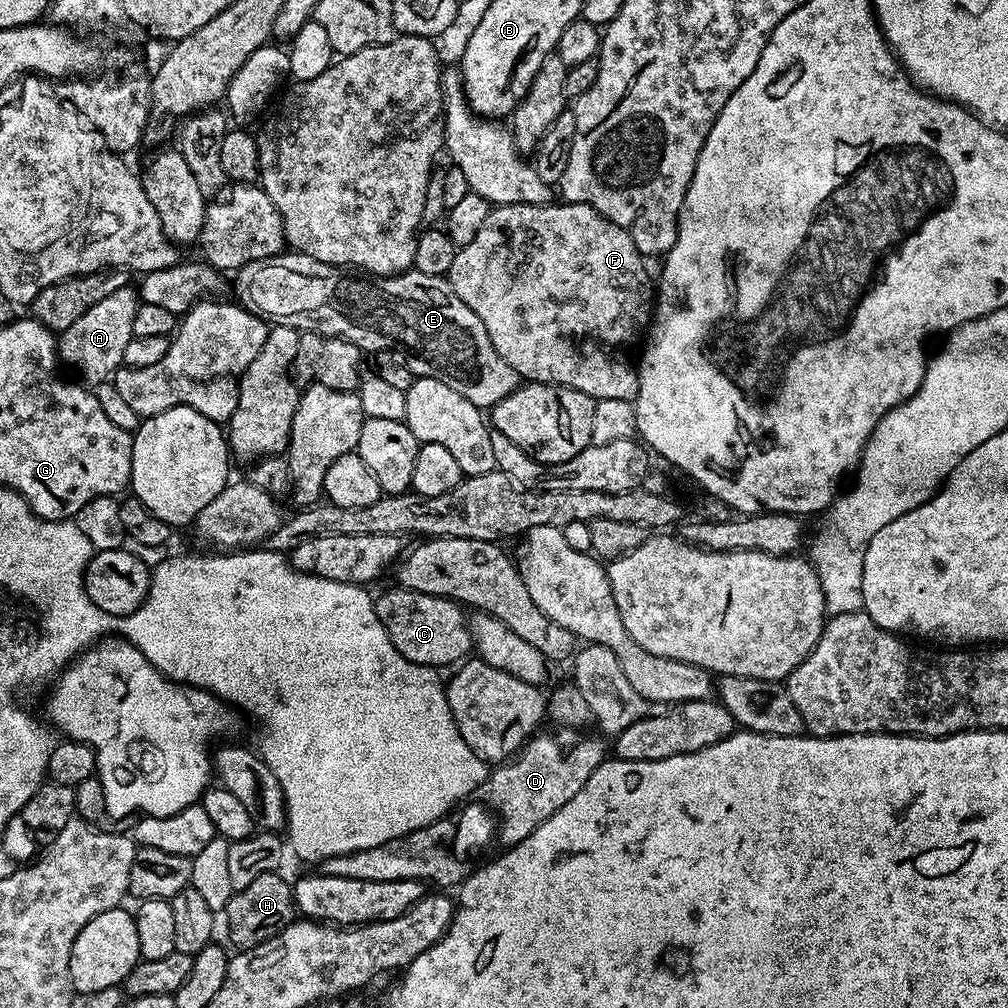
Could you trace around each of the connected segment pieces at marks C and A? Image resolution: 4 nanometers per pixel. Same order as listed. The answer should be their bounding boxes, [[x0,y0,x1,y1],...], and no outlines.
[[374,586,473,668],[58,287,142,386]]

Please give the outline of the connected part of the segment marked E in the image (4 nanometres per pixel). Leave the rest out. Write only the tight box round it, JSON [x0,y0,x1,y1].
[235,250,522,410]

